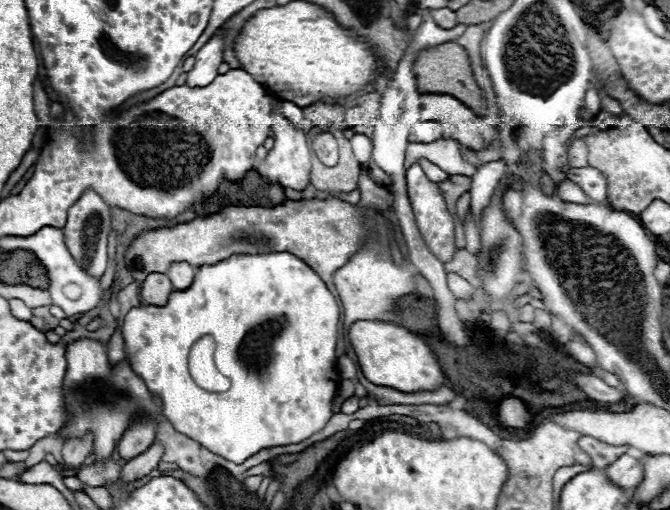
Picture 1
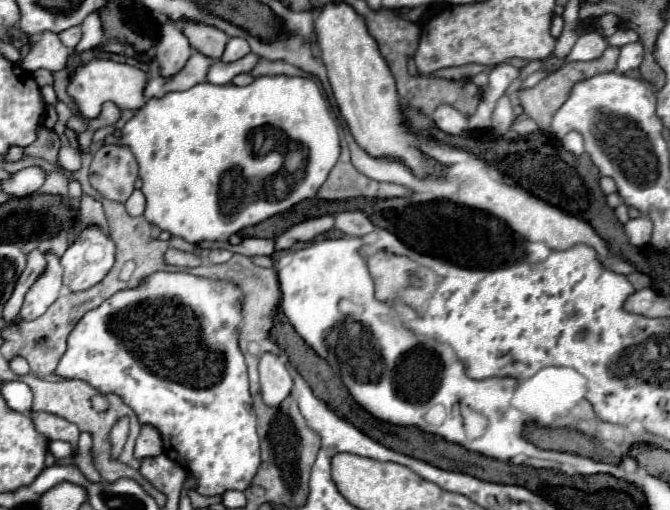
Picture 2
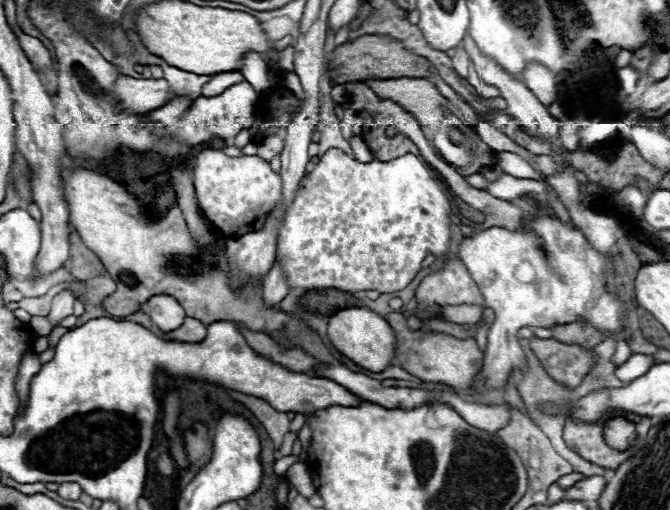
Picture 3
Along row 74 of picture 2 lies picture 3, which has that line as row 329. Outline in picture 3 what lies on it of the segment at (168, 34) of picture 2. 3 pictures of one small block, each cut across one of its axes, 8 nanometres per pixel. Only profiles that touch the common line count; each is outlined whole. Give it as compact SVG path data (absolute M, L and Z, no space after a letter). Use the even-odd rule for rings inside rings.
M158 294L158 296L152 296L146 304L144 304L144 312L152 318L152 322L170 332L170 330L176 330L178 326L182 326L186 314L184 314L184 308L172 298L172 296L166 296L166 294Z

